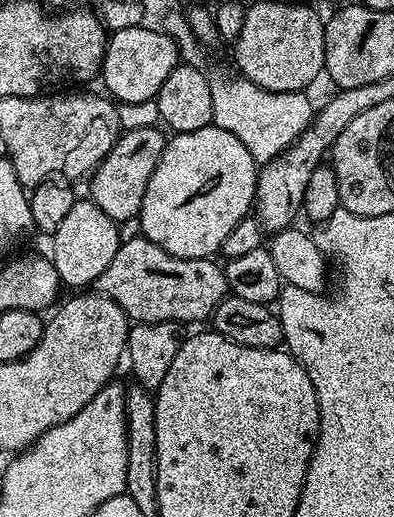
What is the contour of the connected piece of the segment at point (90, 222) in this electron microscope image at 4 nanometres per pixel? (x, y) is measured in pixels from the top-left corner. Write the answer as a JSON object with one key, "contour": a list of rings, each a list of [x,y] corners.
{"contour":[[[77,200],[73,204],[73,208],[69,208],[69,213],[65,215],[65,220],[61,220],[61,224],[57,224],[55,233],[50,235],[51,251],[49,257],[51,263],[57,268],[57,276],[60,283],[64,287],[81,286],[77,288],[87,288],[90,282],[98,283],[102,279],[105,268],[109,268],[109,264],[113,264],[113,256],[117,256],[117,248],[121,241],[120,223],[115,222],[109,216],[105,216],[105,212],[101,212],[101,208],[97,208],[97,204],[90,200]]]}

